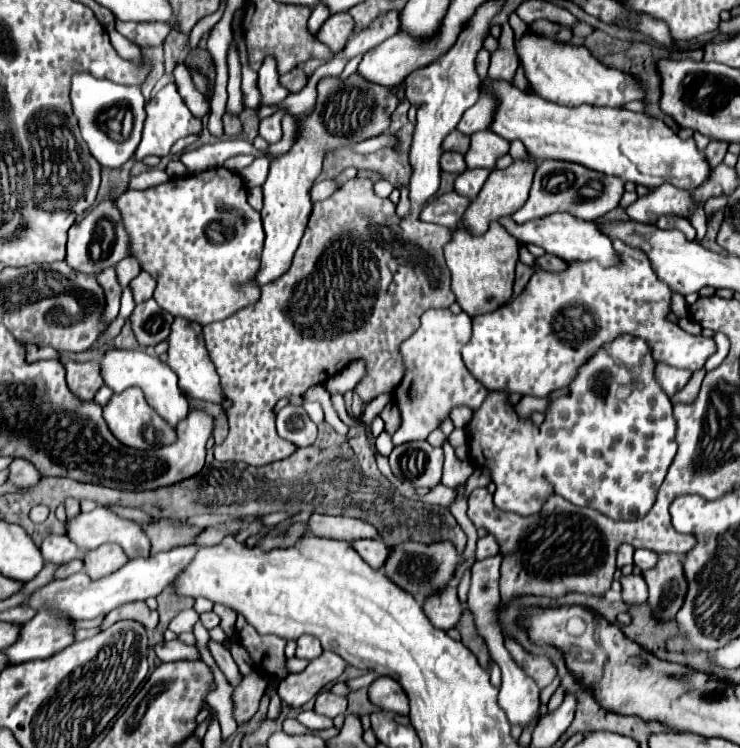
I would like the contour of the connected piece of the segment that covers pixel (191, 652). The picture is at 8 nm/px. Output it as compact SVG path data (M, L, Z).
M179 638L171 642L155 644L155 654L161 662L175 662L175 660L199 660L199 650L183 644Z

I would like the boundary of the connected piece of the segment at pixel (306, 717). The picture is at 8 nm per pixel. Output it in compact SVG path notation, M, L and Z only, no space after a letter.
M309 710L309 712L301 712L299 716L297 716L297 720L303 724L303 726L307 726L309 730L325 730L325 728L331 728L333 726L333 720L331 718L323 718L323 716L319 716L319 714L315 714L313 710Z

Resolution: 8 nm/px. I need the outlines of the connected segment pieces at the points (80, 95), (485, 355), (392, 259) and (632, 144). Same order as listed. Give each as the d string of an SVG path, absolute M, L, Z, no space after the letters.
M77 74L71 80L73 112L79 120L83 140L101 166L119 168L137 150L145 120L145 98L137 86L121 86L109 80L93 78L91 74Z
M613 240L613 248L617 256L621 256L621 264L603 268L595 260L569 260L569 268L565 268L565 272L537 270L515 300L491 314L475 316L473 336L463 346L463 362L469 372L489 390L507 390L545 398L551 392L569 386L581 364L587 364L589 356L593 356L597 348L613 342L613 338L621 334L643 338L651 348L655 364L663 362L675 368L687 368L691 372L701 370L707 358L717 350L715 340L687 334L675 322L669 322L667 316L671 312L671 290L657 278L649 258L641 250L625 246L621 240Z
M351 178L341 190L337 190L333 196L329 196L323 202L313 204L313 212L311 218L307 222L305 228L305 236L293 256L291 268L279 276L277 280L265 284L263 294L259 298L257 304L251 304L239 312L235 312L233 316L225 318L223 322L213 322L213 324L205 324L205 344L209 350L209 356L217 368L217 374L221 374L221 388L225 392L225 398L231 402L231 408L225 410L227 420L229 420L229 436L225 438L225 442L221 446L215 448L215 458L217 460L231 460L231 462L245 462L251 466L265 466L283 458L289 458L297 446L289 440L283 440L277 430L275 430L275 404L281 398L289 398L289 396L303 396L307 388L315 386L315 384L323 384L327 382L331 376L335 376L337 372L341 372L349 362L353 360L363 360L367 374L359 382L356 392L363 402L373 400L379 394L391 394L397 380L401 380L403 376L403 364L401 364L401 356L399 356L399 344L403 340L407 340L417 328L419 328L419 318L425 310L429 308L449 308L455 302L453 290L451 290L451 280L449 280L449 268L445 264L443 258L443 246L451 240L451 230L449 228L441 228L439 224L425 224L421 220L409 222L407 216L399 218L395 212L395 204L389 198L379 198L373 192L373 180L371 178Z
M489 80L481 84L481 92L493 92L497 96L497 112L493 114L493 124L489 124L489 130L497 136L505 138L507 142L521 140L527 148L527 152L535 158L553 158L553 160L567 160L583 164L591 170L609 174L609 176L621 176L625 180L631 180L635 184L643 184L647 188L657 188L661 184L673 184L675 188L683 190L695 190L709 178L709 166L705 156L697 150L695 140L681 140L663 120L649 118L645 114L635 114L623 108L599 108L599 106L587 106L581 104L577 108L559 106L553 102L543 100L537 94L527 94L519 90L517 86L505 82L505 80Z

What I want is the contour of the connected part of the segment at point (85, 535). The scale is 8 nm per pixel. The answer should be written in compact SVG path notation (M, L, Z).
M97 506L91 512L79 512L75 518L67 518L65 530L67 530L67 536L83 550L93 550L101 544L115 542L125 550L125 554L129 558L147 558L149 556L149 538L145 536L141 526L133 520L125 520L125 518L113 514L111 510L107 510L103 506Z

